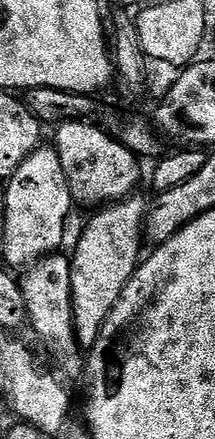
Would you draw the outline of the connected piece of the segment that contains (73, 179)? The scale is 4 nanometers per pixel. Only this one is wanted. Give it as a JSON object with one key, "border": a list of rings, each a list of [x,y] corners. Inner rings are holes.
{"border":[[[87,119],[67,120],[55,129],[54,147],[62,162],[68,188],[77,205],[95,209],[97,206],[115,204],[137,191],[140,184],[141,161],[126,146],[122,146],[103,127],[88,124]]]}

